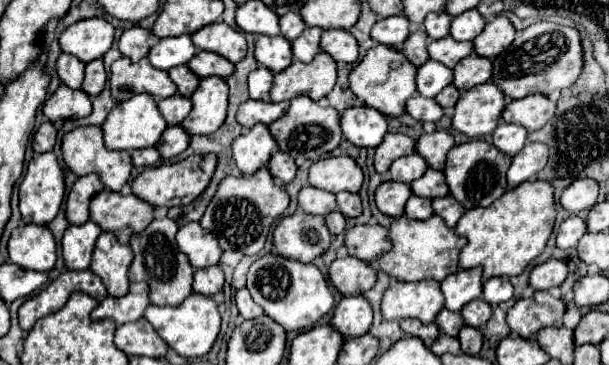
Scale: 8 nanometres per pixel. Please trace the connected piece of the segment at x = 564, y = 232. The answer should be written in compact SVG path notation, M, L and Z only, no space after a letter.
M569 216L561 222L557 232L557 248L575 248L581 236L587 232L587 224L581 216Z

